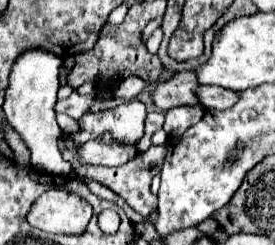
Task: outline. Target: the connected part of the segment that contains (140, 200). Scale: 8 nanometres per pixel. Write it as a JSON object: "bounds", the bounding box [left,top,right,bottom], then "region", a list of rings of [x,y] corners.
{"bounds":[59,138,167,216],"region":[[[61,138],[59,140],[59,150],[63,154],[63,158],[67,162],[71,162],[73,170],[77,170],[79,174],[87,176],[87,178],[93,178],[97,182],[101,182],[103,186],[107,186],[109,190],[113,190],[115,194],[119,194],[137,214],[141,216],[149,216],[157,210],[157,196],[151,192],[151,180],[155,174],[161,172],[161,166],[163,166],[163,158],[167,154],[167,148],[165,146],[151,146],[147,152],[141,152],[137,158],[129,160],[127,164],[123,166],[117,166],[117,168],[109,168],[109,166],[91,166],[91,164],[81,164],[79,158],[77,158],[77,150],[79,146],[75,146],[75,142],[71,142],[71,138]]]}

